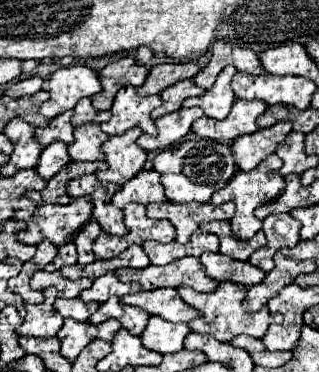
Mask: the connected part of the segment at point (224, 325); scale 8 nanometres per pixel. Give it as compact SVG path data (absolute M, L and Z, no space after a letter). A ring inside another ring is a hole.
M224 281L218 285L218 289L214 293L198 293L190 287L180 287L178 293L182 295L182 299L192 305L192 307L198 307L204 317L200 319L194 319L190 323L190 327L196 331L196 333L210 333L214 335L218 341L222 343L228 343L232 341L232 337L240 335L240 333L246 333L250 337L258 337L262 339L264 333L268 331L270 327L270 321L272 321L272 315L268 313L268 307L262 307L258 313L246 313L242 309L242 301L246 297L246 287L244 285L238 285L238 283L230 283L230 281Z

